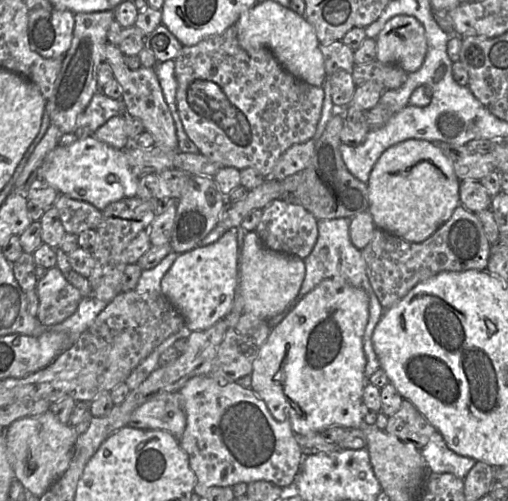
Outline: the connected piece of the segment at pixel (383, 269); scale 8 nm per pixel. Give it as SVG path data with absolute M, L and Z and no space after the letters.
M459 204L452 216L425 241L408 242L376 228L372 240L361 253L369 283L386 310L405 297L416 285L441 272L486 270L490 248L491 244L476 214Z

